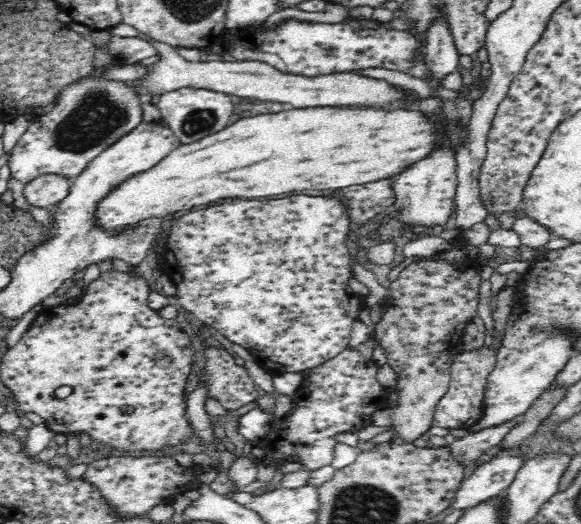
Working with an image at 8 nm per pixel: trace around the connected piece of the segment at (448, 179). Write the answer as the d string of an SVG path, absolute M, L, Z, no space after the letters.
M442 139L442 147L438 147L430 157L414 163L410 171L404 171L394 177L391 181L391 191L393 191L392 208L398 211L396 219L402 223L403 227L414 229L414 227L444 227L450 217L454 215L454 199L458 187L456 173L456 155L451 153L447 147L447 141Z

